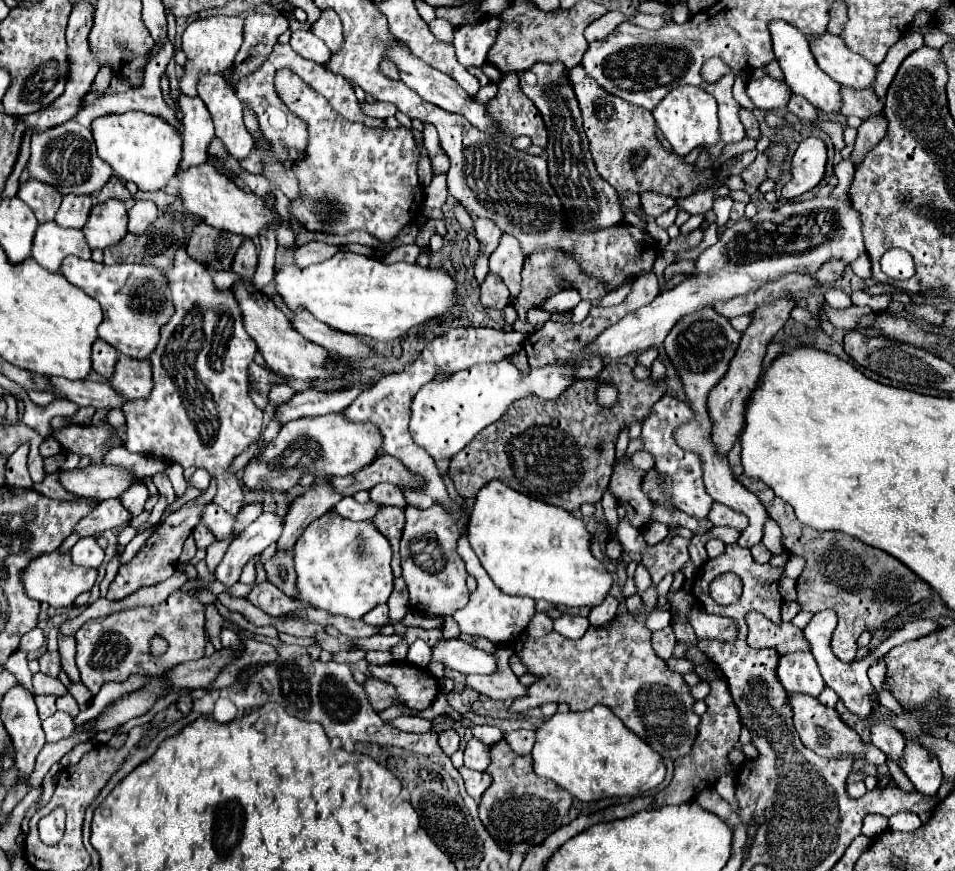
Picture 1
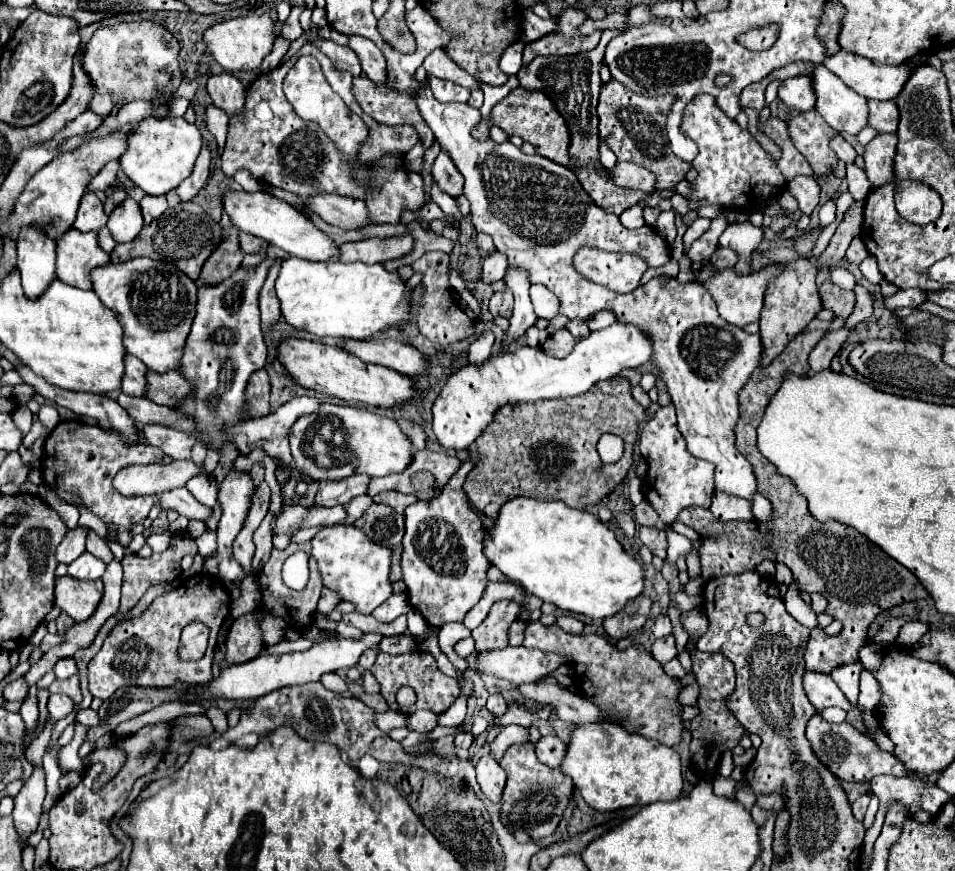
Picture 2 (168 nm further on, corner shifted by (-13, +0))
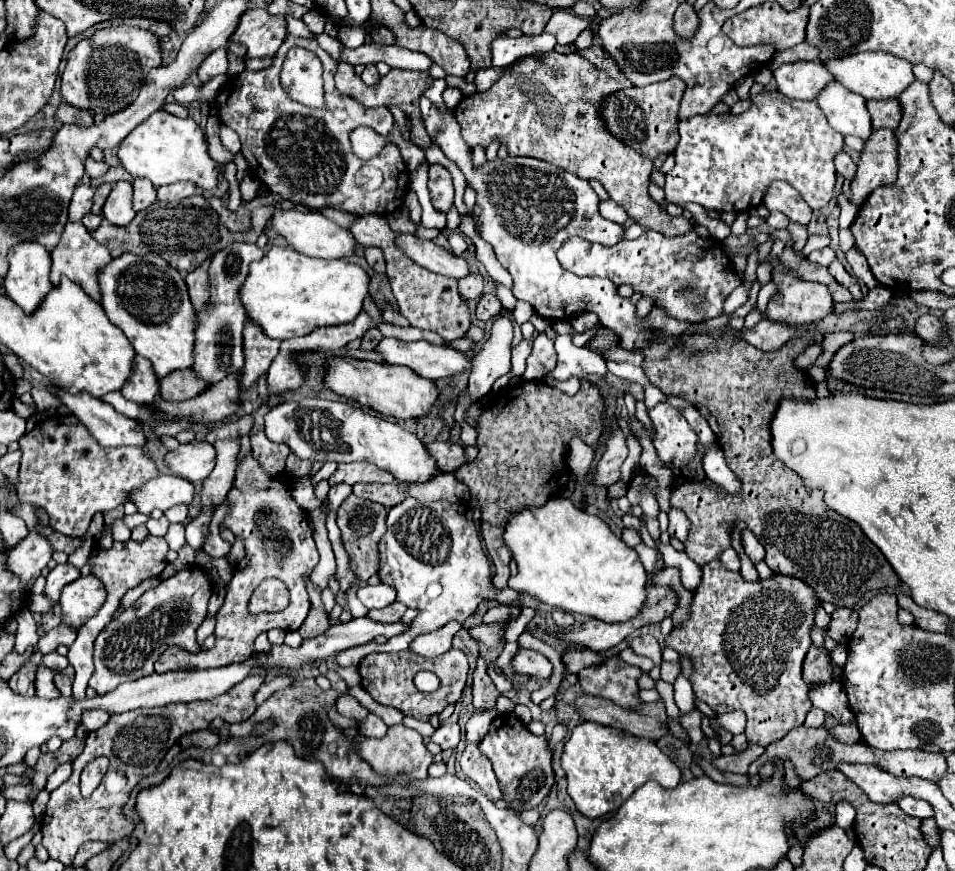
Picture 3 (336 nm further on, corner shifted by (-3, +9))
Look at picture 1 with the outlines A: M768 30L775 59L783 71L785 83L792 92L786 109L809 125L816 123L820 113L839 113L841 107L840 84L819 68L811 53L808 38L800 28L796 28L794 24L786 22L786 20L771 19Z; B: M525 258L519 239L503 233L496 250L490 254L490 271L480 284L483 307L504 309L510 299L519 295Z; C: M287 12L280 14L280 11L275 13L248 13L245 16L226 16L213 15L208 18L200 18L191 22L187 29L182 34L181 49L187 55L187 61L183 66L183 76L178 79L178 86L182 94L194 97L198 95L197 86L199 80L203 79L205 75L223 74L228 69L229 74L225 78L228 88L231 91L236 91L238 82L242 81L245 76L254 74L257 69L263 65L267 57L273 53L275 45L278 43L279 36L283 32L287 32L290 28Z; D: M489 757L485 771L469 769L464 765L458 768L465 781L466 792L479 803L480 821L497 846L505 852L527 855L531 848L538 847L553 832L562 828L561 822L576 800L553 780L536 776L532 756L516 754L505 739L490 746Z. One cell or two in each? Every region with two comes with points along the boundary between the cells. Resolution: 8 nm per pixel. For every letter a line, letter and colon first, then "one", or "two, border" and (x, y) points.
A: two, border (792, 93), (798, 93), (820, 112)
B: two, border (489, 271), (502, 279), (509, 290), (510, 298)
C: two, border (244, 16), (243, 39), (228, 69)
D: two, border (484, 772), (491, 778), (491, 781), (480, 795), (479, 803)

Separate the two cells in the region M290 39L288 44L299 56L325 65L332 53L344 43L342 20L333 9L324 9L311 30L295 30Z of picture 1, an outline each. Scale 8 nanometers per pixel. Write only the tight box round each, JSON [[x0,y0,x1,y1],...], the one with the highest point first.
[[311,8,344,53],[288,30,332,65]]

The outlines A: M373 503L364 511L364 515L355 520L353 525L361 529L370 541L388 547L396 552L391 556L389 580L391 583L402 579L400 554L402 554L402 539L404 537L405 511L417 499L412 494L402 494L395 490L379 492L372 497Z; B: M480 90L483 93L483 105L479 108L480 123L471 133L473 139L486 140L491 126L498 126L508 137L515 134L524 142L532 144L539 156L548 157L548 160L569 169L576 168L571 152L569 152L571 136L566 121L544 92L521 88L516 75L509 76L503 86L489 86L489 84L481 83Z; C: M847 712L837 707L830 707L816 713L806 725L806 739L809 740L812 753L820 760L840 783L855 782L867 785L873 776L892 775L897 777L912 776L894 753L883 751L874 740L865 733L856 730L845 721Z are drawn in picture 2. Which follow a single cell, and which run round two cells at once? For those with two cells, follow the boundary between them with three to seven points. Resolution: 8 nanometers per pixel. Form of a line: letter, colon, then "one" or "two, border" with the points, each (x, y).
A: two, border (373, 503), (383, 503), (402, 513)
B: two, border (518, 87), (514, 87), (491, 109), (487, 119), (481, 118)
C: two, border (818, 714), (832, 723), (844, 722)

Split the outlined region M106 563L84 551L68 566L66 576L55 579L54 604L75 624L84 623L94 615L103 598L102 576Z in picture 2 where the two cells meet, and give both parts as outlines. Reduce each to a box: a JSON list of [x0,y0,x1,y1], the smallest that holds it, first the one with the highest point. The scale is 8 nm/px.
[[67,551,106,583],[54,575,102,624]]

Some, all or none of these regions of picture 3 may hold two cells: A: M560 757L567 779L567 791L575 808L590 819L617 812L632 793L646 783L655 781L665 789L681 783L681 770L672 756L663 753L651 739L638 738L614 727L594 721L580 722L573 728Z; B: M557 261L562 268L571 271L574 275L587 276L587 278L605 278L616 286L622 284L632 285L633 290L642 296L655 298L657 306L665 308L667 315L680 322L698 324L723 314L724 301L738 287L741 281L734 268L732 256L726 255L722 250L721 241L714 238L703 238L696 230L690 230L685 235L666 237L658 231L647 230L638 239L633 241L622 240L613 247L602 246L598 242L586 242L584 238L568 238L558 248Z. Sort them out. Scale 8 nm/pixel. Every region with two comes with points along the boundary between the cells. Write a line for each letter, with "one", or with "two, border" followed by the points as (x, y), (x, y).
A: one
B: one

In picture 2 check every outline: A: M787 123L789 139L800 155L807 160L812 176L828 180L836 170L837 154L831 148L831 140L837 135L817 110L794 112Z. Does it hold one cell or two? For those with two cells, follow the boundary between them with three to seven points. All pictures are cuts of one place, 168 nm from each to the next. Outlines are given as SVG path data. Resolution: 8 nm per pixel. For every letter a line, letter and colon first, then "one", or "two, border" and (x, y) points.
A: one

